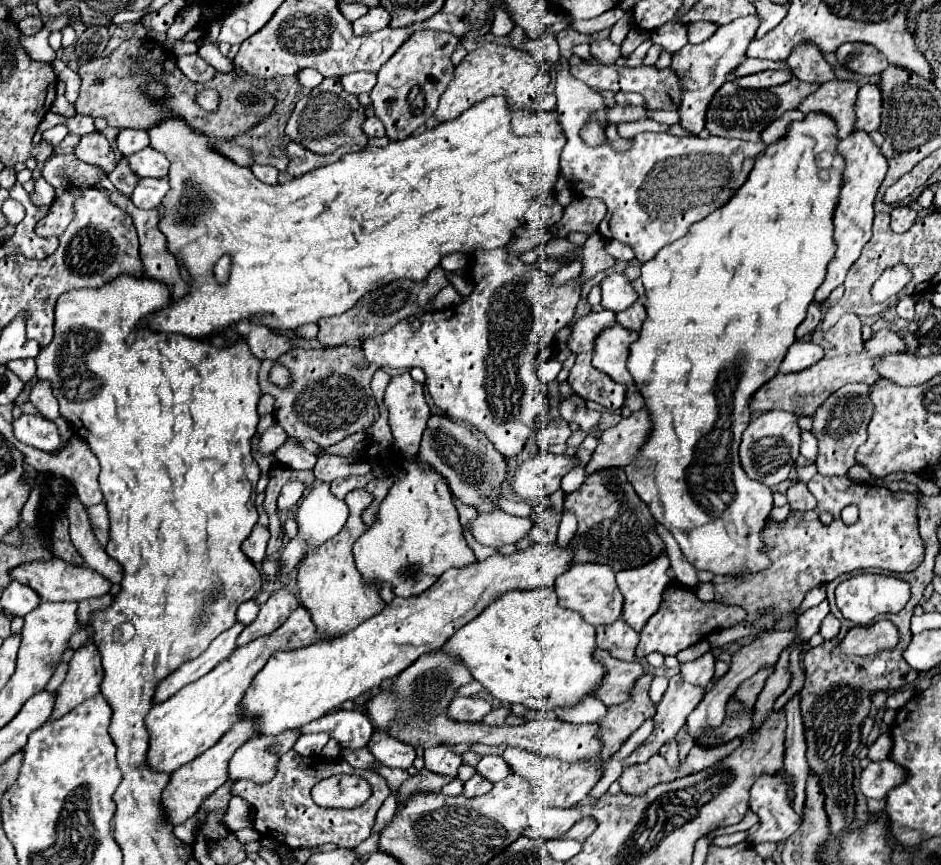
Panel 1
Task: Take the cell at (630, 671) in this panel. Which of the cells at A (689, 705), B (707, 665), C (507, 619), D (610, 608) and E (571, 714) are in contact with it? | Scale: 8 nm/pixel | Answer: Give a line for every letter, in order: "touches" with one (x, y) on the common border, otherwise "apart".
A: apart
B: apart
C: touches (602, 665)
D: apart
E: touches (600, 700)

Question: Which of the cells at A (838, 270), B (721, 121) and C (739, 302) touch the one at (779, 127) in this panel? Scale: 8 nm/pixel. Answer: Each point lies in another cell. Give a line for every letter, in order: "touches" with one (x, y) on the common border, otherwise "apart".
A: apart
B: touches (775, 121)
C: touches (788, 130)

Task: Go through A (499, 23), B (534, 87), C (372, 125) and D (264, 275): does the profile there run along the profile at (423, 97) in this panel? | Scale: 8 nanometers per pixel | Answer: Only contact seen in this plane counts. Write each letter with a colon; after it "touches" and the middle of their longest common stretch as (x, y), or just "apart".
A: apart
B: touches (443, 91)
C: touches (382, 123)
D: touches (402, 138)

